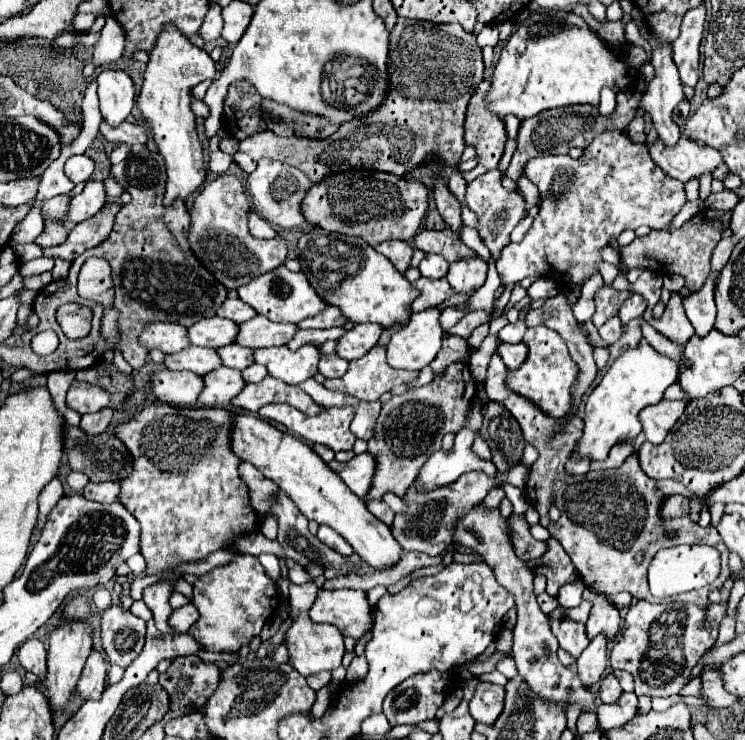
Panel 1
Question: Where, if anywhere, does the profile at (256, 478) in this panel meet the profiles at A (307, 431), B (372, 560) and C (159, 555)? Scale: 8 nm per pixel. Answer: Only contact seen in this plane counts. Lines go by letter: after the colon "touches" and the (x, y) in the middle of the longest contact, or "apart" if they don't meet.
A: apart
B: touches (261, 472)
C: touches (248, 489)

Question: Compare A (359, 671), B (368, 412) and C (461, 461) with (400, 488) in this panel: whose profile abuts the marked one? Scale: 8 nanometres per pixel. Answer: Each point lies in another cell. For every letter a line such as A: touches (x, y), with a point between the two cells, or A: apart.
A: apart
B: touches (375, 423)
C: touches (421, 467)

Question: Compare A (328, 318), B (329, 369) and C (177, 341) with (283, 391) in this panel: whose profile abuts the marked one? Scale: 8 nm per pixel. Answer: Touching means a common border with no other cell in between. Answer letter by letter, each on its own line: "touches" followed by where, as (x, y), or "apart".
A: apart
B: apart
C: apart

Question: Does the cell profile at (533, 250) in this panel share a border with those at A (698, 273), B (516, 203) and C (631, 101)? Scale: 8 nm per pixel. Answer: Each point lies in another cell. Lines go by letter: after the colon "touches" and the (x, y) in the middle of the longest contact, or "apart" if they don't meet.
A: touches (659, 230)
B: touches (501, 251)
C: touches (539, 156)

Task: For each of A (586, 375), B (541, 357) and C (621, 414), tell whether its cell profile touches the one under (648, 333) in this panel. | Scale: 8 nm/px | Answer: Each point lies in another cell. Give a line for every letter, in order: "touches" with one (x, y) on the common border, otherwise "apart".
A: apart
B: apart
C: touches (661, 353)

